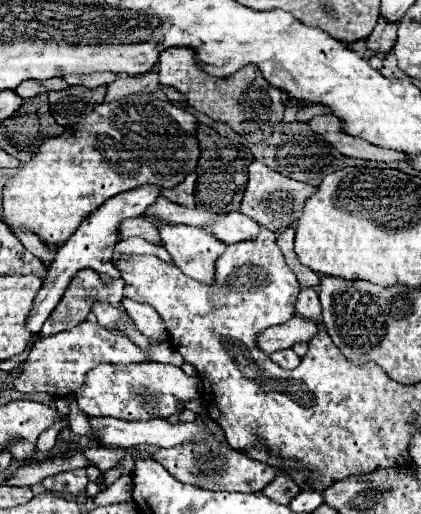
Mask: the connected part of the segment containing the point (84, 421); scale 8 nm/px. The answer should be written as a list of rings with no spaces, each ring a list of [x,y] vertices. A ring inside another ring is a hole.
[[[68,397],[70,399],[70,419],[68,419],[68,425],[70,429],[76,433],[76,435],[92,435],[92,429],[88,425],[88,417],[78,409],[74,397]]]

